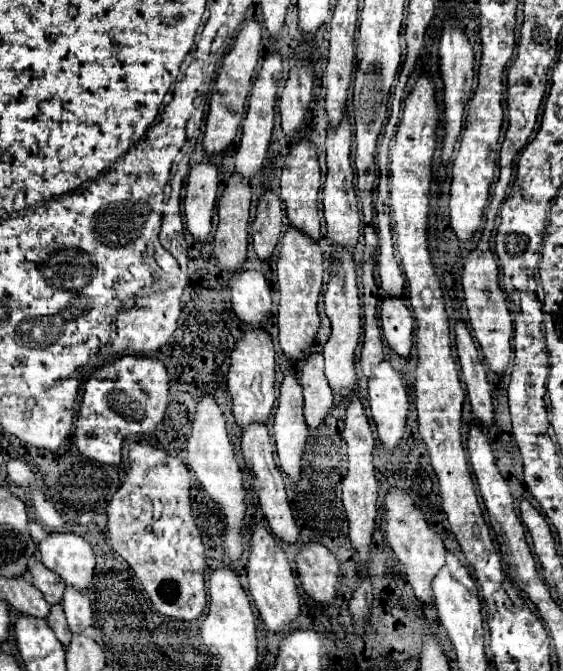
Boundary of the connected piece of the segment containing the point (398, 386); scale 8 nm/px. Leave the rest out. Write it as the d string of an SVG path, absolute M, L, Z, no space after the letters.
M387 360L371 368L369 406L379 440L387 450L395 450L405 434L409 398L399 372Z

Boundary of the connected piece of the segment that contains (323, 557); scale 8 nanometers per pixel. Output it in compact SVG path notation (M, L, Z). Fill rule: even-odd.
M311 542L297 552L297 574L303 590L317 602L333 602L337 598L339 560L321 544Z

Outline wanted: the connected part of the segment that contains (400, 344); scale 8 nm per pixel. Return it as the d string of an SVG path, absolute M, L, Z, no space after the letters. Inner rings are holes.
M383 298L379 320L387 344L399 356L409 356L413 346L413 316L407 304L401 298Z

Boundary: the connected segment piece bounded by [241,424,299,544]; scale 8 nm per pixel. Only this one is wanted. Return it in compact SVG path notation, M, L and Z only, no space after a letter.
M249 424L243 430L243 436L241 436L241 450L243 450L245 464L253 474L253 486L255 486L255 492L259 496L259 504L261 504L261 510L265 514L265 520L267 520L271 532L279 540L295 544L299 540L299 526L297 526L297 522L295 522L295 518L291 514L291 508L287 504L283 474L281 474L281 470L279 470L279 466L275 462L273 442L271 442L271 436L267 432L267 426L265 424Z

